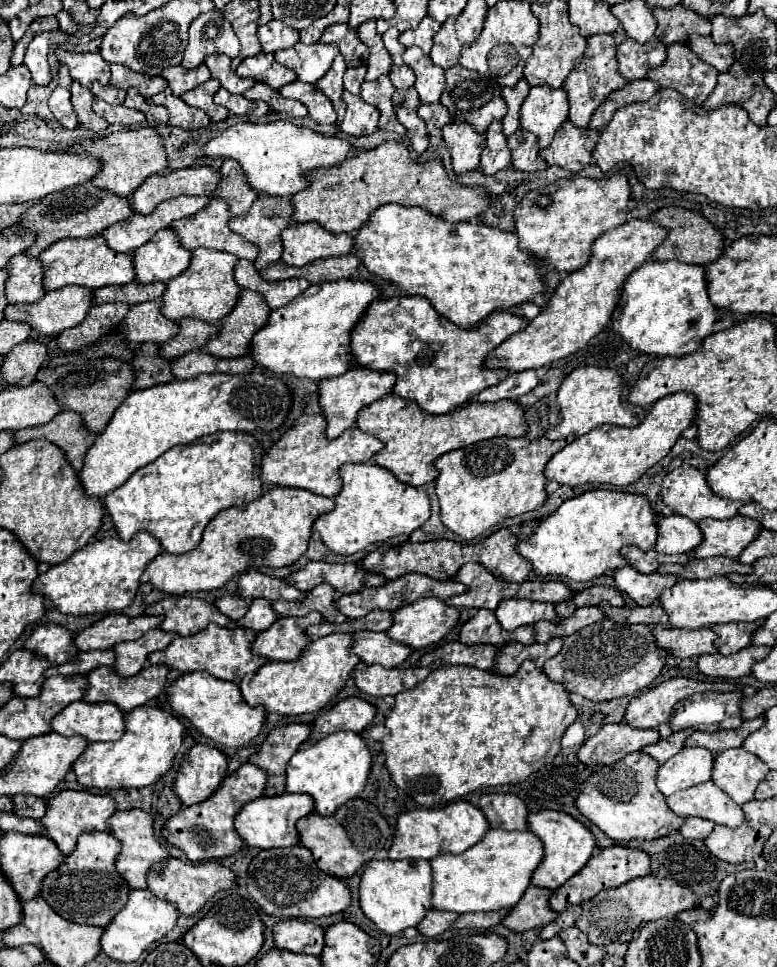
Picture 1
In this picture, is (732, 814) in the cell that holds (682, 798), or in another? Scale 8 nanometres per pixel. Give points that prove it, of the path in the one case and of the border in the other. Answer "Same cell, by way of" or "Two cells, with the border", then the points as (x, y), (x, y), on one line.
Same cell, by way of (705, 813)

